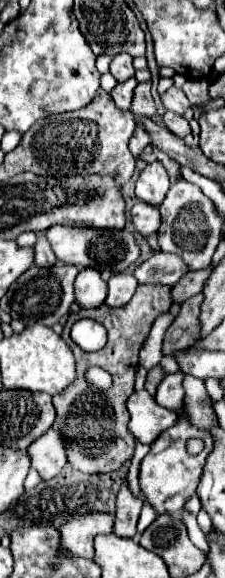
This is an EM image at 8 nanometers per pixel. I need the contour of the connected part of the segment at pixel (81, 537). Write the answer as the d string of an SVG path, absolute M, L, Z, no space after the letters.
M87 513L67 521L61 527L61 543L71 555L93 559L93 537L113 531L113 513Z

